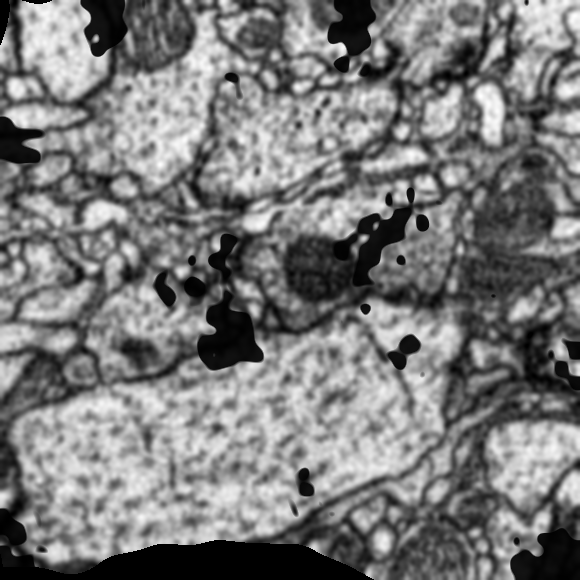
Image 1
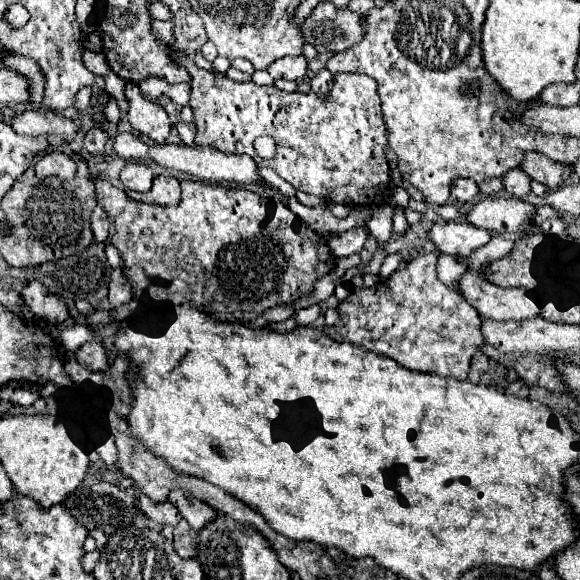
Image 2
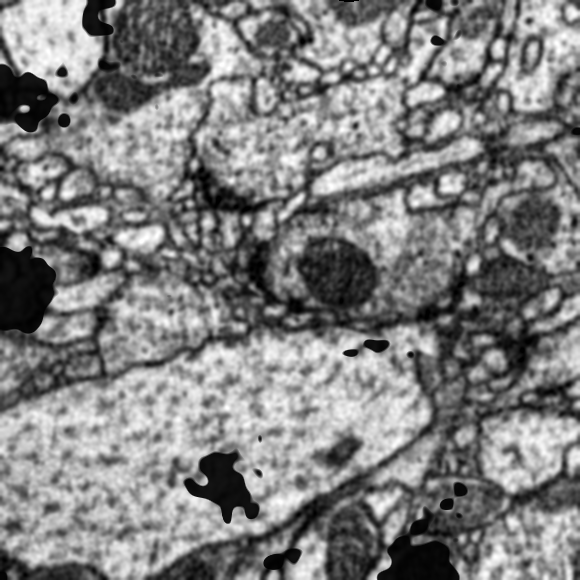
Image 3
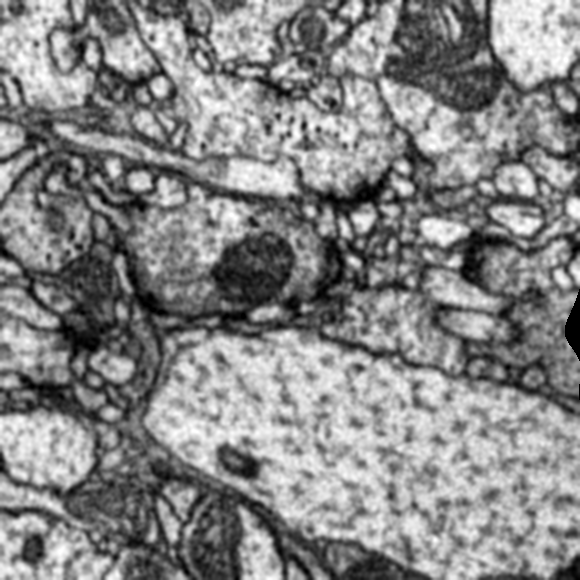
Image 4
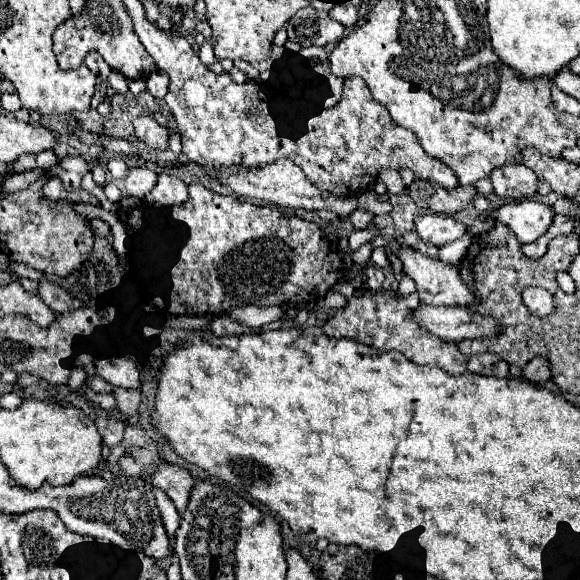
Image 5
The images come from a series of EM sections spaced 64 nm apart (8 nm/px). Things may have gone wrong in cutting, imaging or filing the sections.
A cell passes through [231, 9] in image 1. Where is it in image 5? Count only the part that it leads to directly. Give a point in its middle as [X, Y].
[347, 15]

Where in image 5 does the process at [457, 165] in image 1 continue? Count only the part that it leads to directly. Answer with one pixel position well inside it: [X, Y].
[138, 183]

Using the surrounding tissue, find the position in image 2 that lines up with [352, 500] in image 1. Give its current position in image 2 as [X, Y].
[216, 499]

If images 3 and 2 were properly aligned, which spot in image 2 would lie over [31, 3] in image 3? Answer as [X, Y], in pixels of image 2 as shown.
[559, 0]

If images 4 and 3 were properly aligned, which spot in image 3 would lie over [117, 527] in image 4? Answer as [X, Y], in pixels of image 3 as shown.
[451, 523]

